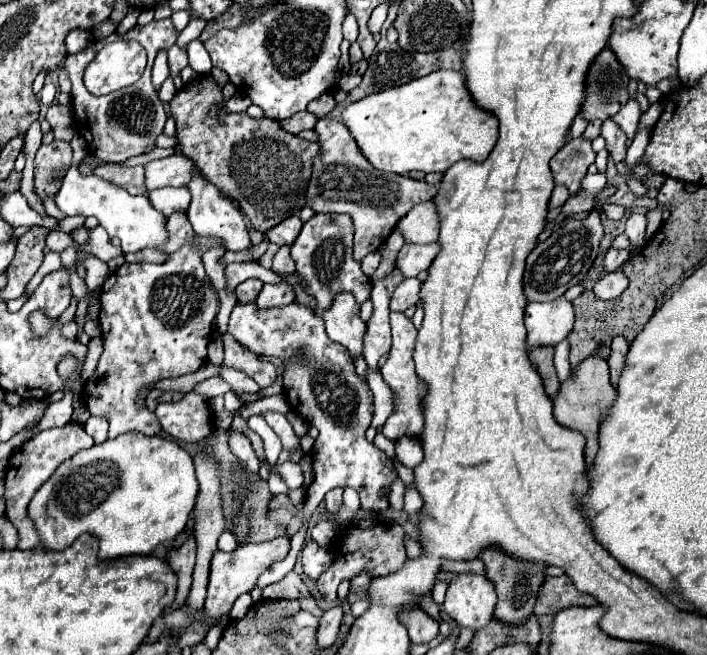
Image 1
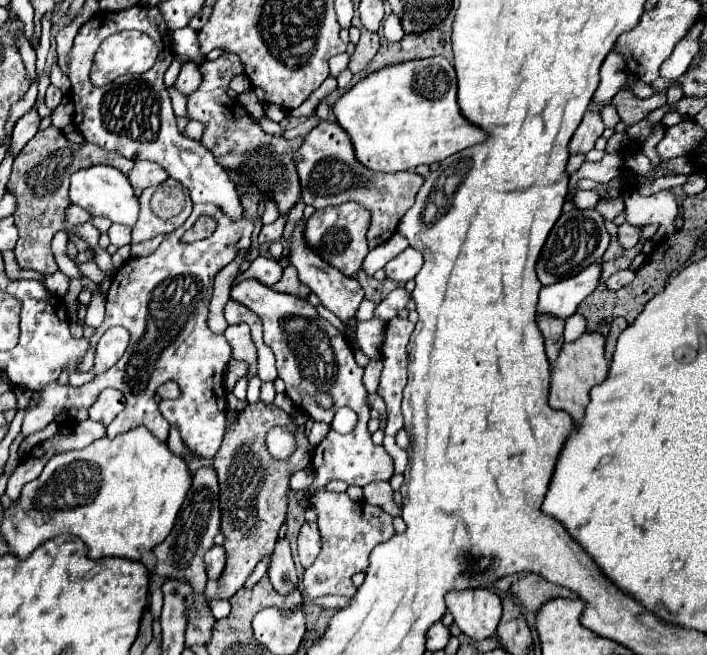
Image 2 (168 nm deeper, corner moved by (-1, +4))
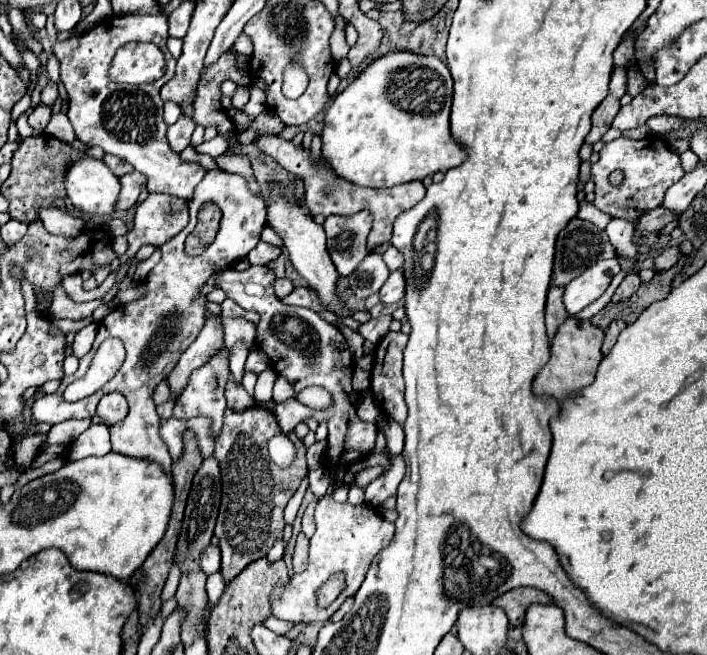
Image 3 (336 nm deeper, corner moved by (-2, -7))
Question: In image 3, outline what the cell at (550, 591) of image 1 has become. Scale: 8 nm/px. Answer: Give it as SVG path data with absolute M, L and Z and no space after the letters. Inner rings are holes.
M519 587L519 589L511 589L505 595L497 597L493 603L497 607L505 609L505 613L509 617L509 623L513 627L521 627L527 607L533 605L533 603L549 605L551 597L547 593L543 593L543 591L539 591L539 589L533 589L533 587Z

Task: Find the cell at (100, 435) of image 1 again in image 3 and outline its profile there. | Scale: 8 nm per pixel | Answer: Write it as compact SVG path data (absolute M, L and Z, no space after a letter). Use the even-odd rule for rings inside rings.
M109 393L109 395L101 397L101 401L97 405L97 417L101 423L115 425L117 421L125 419L125 415L127 415L127 401L123 395Z

